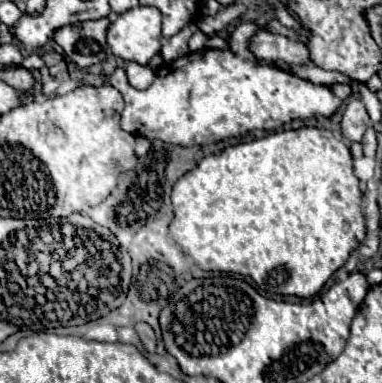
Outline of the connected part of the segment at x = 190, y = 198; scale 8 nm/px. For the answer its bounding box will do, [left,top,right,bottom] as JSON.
[169,127,365,297]

